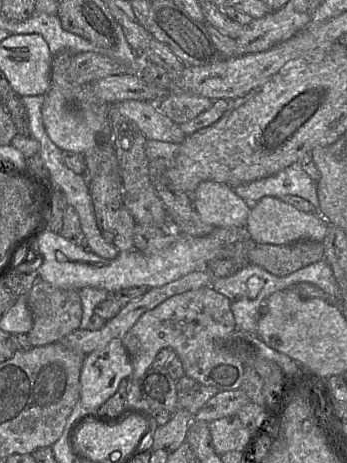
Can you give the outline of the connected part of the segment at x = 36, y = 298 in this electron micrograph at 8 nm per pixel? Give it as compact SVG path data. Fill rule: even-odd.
M38 277L26 299L33 317L33 326L27 333L32 347L56 343L79 328L82 318L79 290L60 289Z

